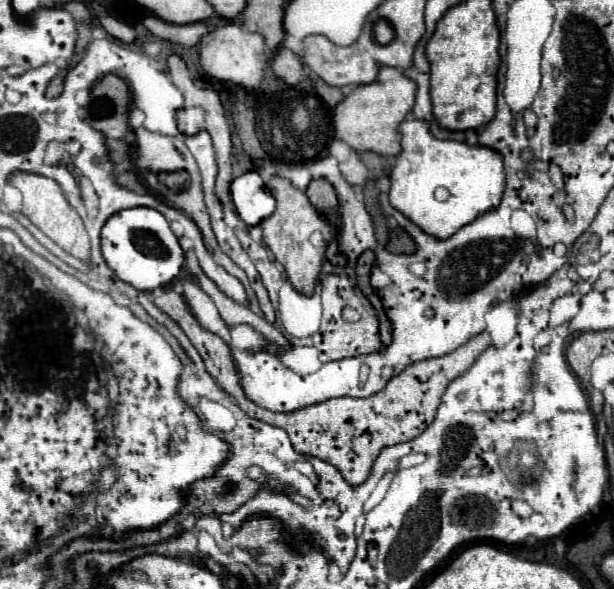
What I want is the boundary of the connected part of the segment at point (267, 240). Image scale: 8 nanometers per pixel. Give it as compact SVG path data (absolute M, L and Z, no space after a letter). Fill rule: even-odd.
M272 178L268 182L268 188L276 200L276 210L260 224L264 232L262 240L274 252L276 260L284 266L290 284L298 292L312 296L322 270L326 244L332 238L332 226L328 218L310 204L308 196L302 190L294 188L286 178Z

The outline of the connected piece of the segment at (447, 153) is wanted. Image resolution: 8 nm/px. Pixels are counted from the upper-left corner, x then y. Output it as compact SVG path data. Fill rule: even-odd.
M404 120L400 124L402 152L390 174L390 204L406 214L422 232L446 240L478 216L498 208L506 172L502 154L488 146L470 146L458 140L438 140L426 120Z

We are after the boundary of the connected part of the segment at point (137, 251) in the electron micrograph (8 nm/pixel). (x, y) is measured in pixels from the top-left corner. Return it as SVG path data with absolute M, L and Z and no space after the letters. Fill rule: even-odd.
M148 206L126 208L112 214L102 226L100 240L104 260L114 274L142 292L168 284L174 276L178 276L180 266L184 264L184 252L178 244L178 238L170 230L168 220L158 210Z

